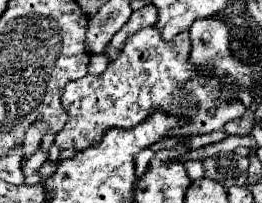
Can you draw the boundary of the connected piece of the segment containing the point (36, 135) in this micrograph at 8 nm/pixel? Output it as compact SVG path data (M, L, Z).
M37 123L27 131L27 147L23 147L23 159L27 159L29 153L35 153L39 149L39 143L45 133L47 133L47 125L43 123Z

